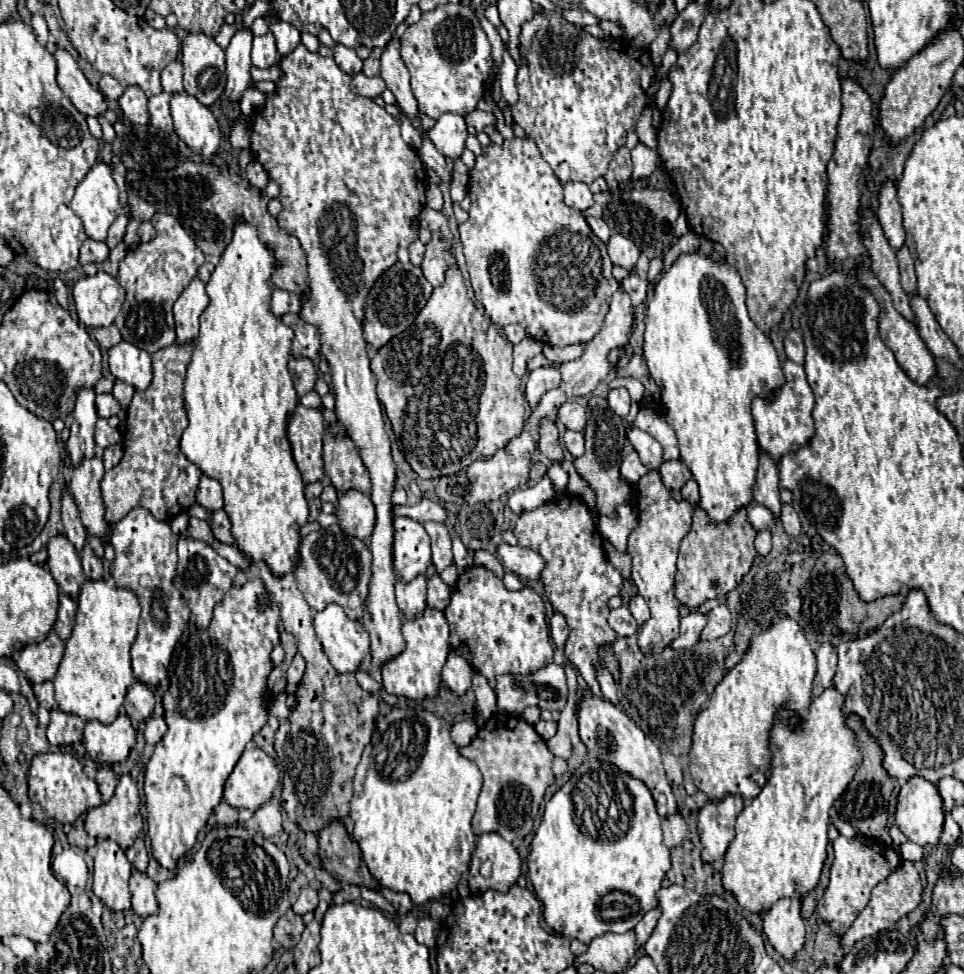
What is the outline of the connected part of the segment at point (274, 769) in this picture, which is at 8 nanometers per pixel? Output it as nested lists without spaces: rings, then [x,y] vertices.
[[[250,744],[238,760],[232,776],[224,786],[224,800],[232,808],[248,808],[256,812],[272,798],[280,782],[280,770],[274,758],[262,748]]]

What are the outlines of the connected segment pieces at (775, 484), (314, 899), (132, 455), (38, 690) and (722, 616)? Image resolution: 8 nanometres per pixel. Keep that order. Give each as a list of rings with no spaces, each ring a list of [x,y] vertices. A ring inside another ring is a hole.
[[[760,450],[760,466],[756,472],[756,482],[752,486],[752,498],[758,504],[764,504],[774,518],[780,518],[782,502],[780,502],[780,476],[778,462],[764,450]]]
[[[304,886],[302,890],[300,890],[300,896],[298,896],[298,900],[296,900],[296,904],[292,906],[292,910],[296,912],[296,914],[306,914],[306,912],[310,912],[310,910],[314,910],[316,906],[318,906],[319,898],[318,894],[316,894],[316,890],[314,888],[310,888],[310,886]]]
[[[170,344],[168,348],[152,354],[152,384],[146,390],[136,390],[136,396],[128,408],[122,440],[124,456],[120,464],[112,468],[112,472],[106,472],[104,480],[100,482],[102,500],[106,506],[104,518],[108,524],[122,520],[132,508],[138,506],[150,508],[156,520],[172,520],[196,502],[196,490],[202,472],[180,452],[180,436],[188,426],[180,392],[192,348],[194,344]]]
[[[48,680],[48,682],[42,682],[42,684],[36,684],[34,688],[34,694],[36,694],[36,700],[40,702],[40,706],[52,710],[56,708],[56,700],[54,700],[54,684]]]
[[[720,604],[706,612],[706,618],[708,624],[700,632],[700,640],[716,640],[730,630],[730,610],[726,608],[726,604]]]

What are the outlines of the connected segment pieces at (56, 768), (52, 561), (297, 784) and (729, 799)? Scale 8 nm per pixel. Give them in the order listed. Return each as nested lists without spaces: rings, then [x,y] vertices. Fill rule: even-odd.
[[[46,752],[32,758],[30,774],[28,774],[28,794],[32,802],[38,802],[44,812],[62,822],[76,822],[86,810],[102,804],[102,794],[98,790],[96,780],[88,778],[80,760],[70,752]]]
[[[58,534],[48,542],[48,568],[60,586],[62,592],[70,596],[78,596],[80,584],[84,582],[82,566],[76,548],[66,538],[66,534]]]
[[[256,562],[262,582],[280,608],[284,630],[294,634],[298,650],[306,660],[306,672],[298,688],[300,702],[296,710],[280,724],[274,748],[282,764],[282,808],[304,832],[322,830],[332,818],[348,820],[348,804],[352,800],[354,768],[360,762],[364,746],[370,742],[378,700],[364,692],[354,674],[338,674],[322,650],[314,632],[312,608],[296,588],[294,572],[274,576],[266,562]]]
[[[728,794],[722,800],[708,800],[698,812],[698,832],[704,844],[702,860],[716,862],[726,854],[726,848],[734,840],[734,824],[744,808],[744,800],[738,794]]]

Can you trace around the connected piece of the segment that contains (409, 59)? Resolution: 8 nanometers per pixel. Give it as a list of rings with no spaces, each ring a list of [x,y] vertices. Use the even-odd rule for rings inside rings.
[[[442,4],[430,12],[424,12],[422,18],[408,26],[406,32],[400,36],[400,56],[410,72],[412,92],[420,104],[420,112],[438,120],[444,112],[460,112],[470,114],[476,108],[476,102],[484,96],[488,74],[492,70],[492,46],[486,38],[486,32],[480,26],[478,14],[462,4]]]

